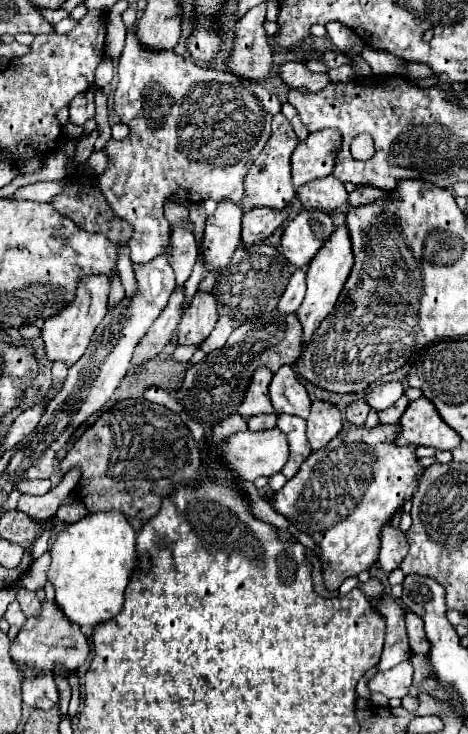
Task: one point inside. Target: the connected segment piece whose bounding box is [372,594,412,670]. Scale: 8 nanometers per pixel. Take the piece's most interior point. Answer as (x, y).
(396, 649)

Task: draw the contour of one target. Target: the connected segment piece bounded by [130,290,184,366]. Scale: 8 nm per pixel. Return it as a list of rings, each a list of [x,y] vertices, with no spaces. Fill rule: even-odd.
[[[174,290],[174,294],[172,294],[168,306],[164,308],[164,312],[160,314],[160,318],[150,326],[150,330],[138,342],[134,356],[132,356],[132,362],[130,362],[132,366],[138,366],[146,360],[152,360],[170,342],[170,338],[172,338],[172,334],[176,334],[176,326],[180,322],[182,300],[184,300],[182,290]]]

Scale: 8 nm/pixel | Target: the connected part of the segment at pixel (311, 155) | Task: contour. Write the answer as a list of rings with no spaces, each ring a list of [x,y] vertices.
[[[338,130],[312,132],[304,142],[300,142],[290,158],[294,186],[324,178],[334,170],[336,150],[340,148]]]

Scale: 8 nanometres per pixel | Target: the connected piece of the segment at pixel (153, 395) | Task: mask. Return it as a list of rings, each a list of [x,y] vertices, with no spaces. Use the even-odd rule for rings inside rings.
[[[152,386],[152,388],[148,388],[148,390],[144,392],[144,398],[152,400],[152,402],[156,402],[156,404],[170,406],[170,410],[176,410],[176,412],[180,412],[180,406],[176,406],[176,402],[172,402],[172,394],[168,394],[168,392],[160,390],[158,386]]]

